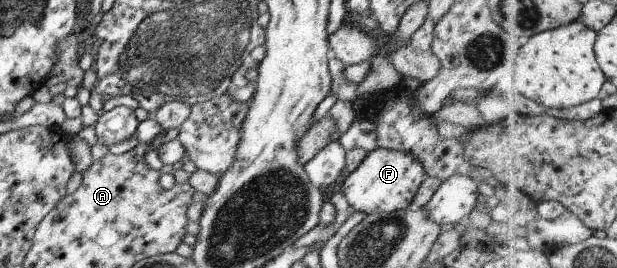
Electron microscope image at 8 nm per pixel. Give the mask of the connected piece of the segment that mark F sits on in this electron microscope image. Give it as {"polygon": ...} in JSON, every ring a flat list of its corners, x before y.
{"polygon":[[375,148,366,152,361,163,345,175,339,189,351,211,389,217,394,211,407,209,425,176,424,167,409,152]]}

